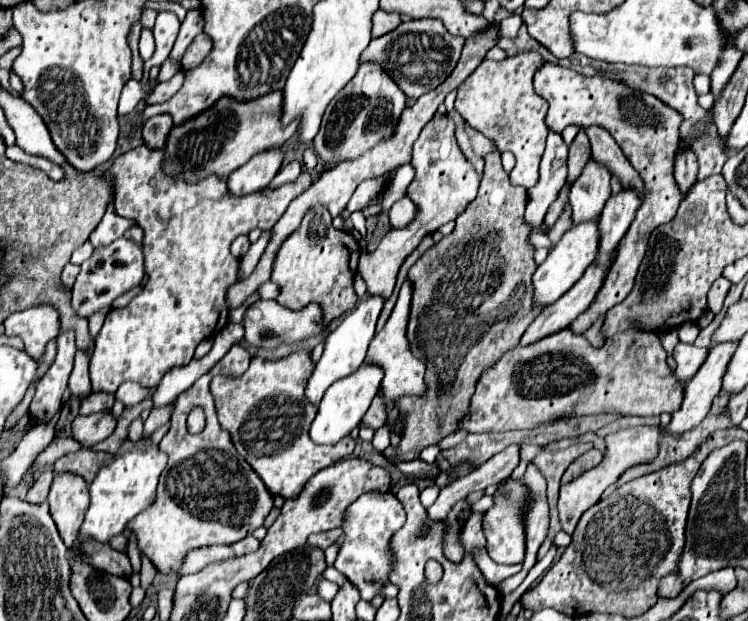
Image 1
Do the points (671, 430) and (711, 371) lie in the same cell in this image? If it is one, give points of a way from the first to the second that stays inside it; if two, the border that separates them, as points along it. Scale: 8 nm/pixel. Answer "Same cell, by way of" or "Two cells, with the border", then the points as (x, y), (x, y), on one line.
Same cell, by way of (701, 397)

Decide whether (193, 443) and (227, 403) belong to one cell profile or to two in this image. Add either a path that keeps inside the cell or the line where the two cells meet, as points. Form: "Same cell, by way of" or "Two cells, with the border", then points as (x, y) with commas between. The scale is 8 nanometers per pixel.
Two cells, with the border (251, 359), (248, 369), (243, 374), (214, 376), (209, 383), (209, 389), (215, 402), (220, 426), (230, 433), (234, 448), (260, 475), (264, 484)

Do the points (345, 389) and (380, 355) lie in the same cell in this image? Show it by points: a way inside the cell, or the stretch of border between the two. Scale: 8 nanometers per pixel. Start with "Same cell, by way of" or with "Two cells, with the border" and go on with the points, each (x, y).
Two cells, with the border (364, 363), (375, 364), (383, 370), (384, 377), (381, 383), (381, 388)

